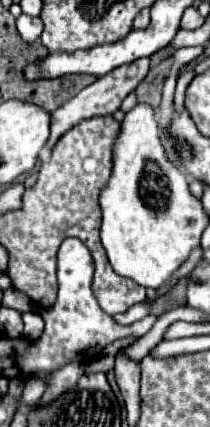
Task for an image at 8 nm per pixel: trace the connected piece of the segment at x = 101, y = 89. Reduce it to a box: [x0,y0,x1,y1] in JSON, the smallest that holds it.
[49,58,151,146]

